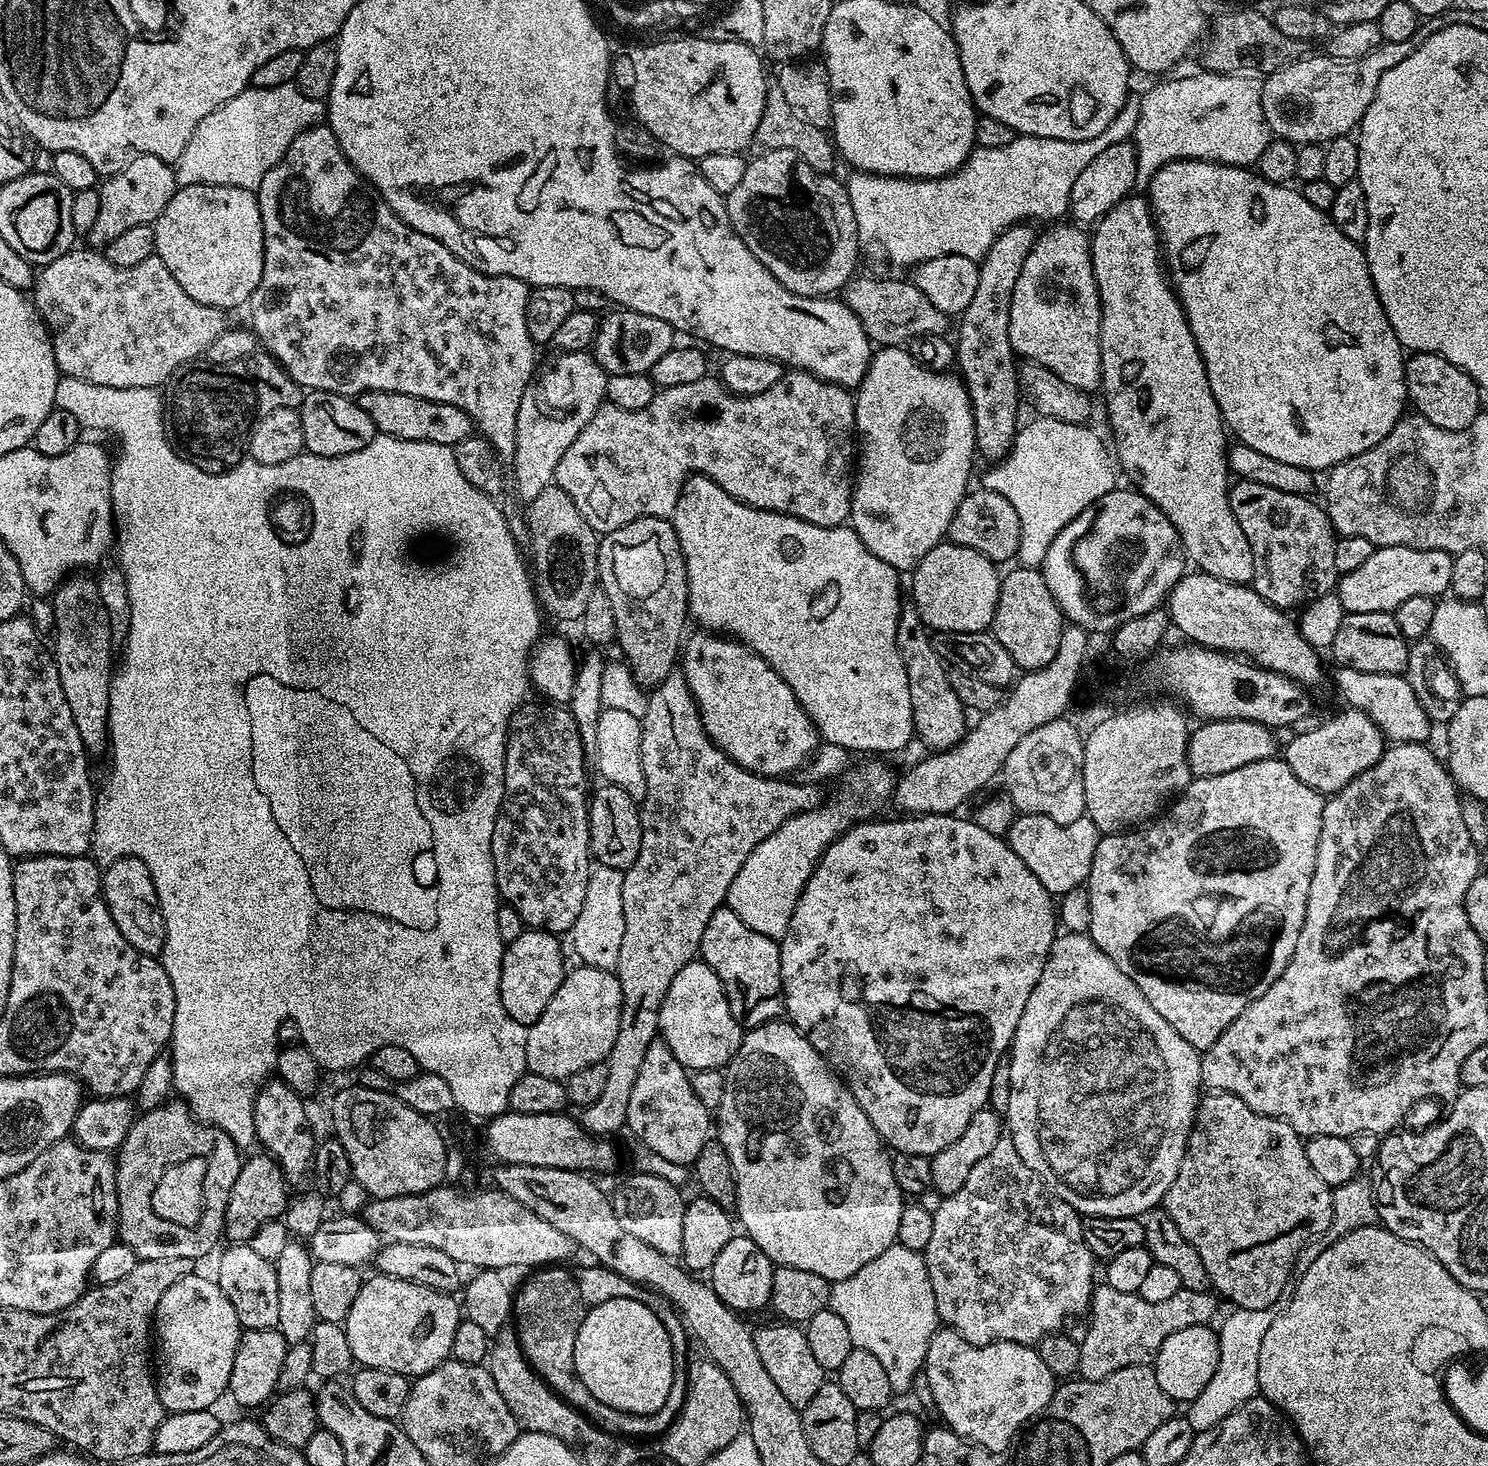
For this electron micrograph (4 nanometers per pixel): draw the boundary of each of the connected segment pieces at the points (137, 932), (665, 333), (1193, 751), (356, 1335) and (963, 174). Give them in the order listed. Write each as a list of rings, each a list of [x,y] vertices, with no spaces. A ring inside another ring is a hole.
[[[118,858],[103,869],[102,887],[110,918],[114,918],[114,926],[122,930],[122,938],[126,938],[134,950],[159,957],[164,948],[166,926],[162,922],[162,910],[158,906],[158,894],[154,890],[154,878],[150,878],[150,870],[146,870],[138,858]]]
[[[627,310],[612,311],[596,325],[596,336],[592,339],[590,349],[593,358],[604,367],[609,376],[651,373],[654,362],[658,362],[658,358],[662,358],[666,350],[674,347],[672,325],[662,322],[662,318],[650,318],[650,314],[638,314]]]
[[[1205,720],[1197,725],[1188,738],[1188,765],[1193,777],[1227,774],[1229,770],[1238,770],[1238,766],[1250,766],[1250,762],[1270,760],[1277,755],[1277,733],[1264,724],[1249,720]]]
[[[372,1274],[369,1280],[367,1277],[361,1283],[358,1298],[354,1298],[354,1306],[350,1306],[350,1314],[344,1319],[343,1325],[346,1338],[350,1338],[352,1359],[357,1365],[378,1370],[394,1370],[403,1376],[415,1378],[424,1376],[451,1357],[454,1330],[458,1330],[461,1319],[462,1304],[455,1295],[430,1290],[414,1282]]]
[[[1129,94],[1114,122],[1110,122],[1110,126],[1106,126],[1098,138],[1051,140],[1016,134],[1006,146],[977,146],[957,172],[933,180],[911,180],[908,176],[879,176],[873,172],[853,171],[852,177],[846,180],[846,187],[850,206],[854,206],[854,222],[858,228],[868,228],[868,236],[872,236],[872,232],[876,232],[876,236],[888,236],[892,244],[900,244],[900,252],[908,252],[904,244],[912,240],[912,232],[924,232],[924,228],[928,228],[928,236],[932,236],[932,248],[928,248],[928,252],[932,252],[932,258],[958,254],[962,258],[979,261],[982,253],[990,250],[990,246],[994,246],[994,242],[1010,225],[1048,219],[1059,221],[1063,217],[1060,215],[1069,211],[1070,194],[1078,174],[1082,174],[1082,170],[1086,170],[1086,166],[1090,166],[1090,162],[1102,154],[1102,150],[1114,146],[1114,142],[1131,141],[1138,126],[1139,109],[1140,96]]]

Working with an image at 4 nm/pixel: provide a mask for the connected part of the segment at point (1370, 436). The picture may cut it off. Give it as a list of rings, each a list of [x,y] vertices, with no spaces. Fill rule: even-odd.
[[[1175,160],[1158,169],[1147,181],[1146,188],[1146,199],[1154,213],[1156,231],[1160,233],[1162,259],[1176,297],[1184,308],[1194,342],[1202,354],[1206,374],[1210,378],[1210,390],[1214,390],[1227,431],[1239,443],[1266,454],[1266,458],[1276,458],[1280,462],[1311,470],[1331,470],[1334,465],[1346,462],[1346,458],[1354,458],[1370,450],[1370,446],[1378,446],[1378,442],[1382,442],[1382,438],[1386,438],[1400,417],[1405,415],[1409,403],[1404,377],[1406,350],[1398,342],[1394,326],[1390,326],[1386,318],[1386,310],[1382,310],[1363,247],[1351,241],[1329,213],[1310,206],[1295,187],[1270,182],[1251,167],[1239,168],[1213,160]]]

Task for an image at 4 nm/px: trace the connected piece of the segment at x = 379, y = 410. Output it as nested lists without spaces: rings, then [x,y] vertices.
[[[390,390],[364,392],[355,397],[355,402],[359,408],[366,410],[366,414],[370,414],[370,422],[374,422],[377,433],[382,436],[455,446],[474,432],[471,418],[458,410],[458,406],[450,406],[446,402],[430,402],[426,398],[414,398],[414,394],[394,394]]]

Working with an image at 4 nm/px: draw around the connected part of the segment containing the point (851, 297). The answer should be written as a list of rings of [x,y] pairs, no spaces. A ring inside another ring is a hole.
[[[864,276],[853,278],[842,289],[844,303],[854,310],[862,330],[866,330],[868,339],[876,346],[904,346],[909,340],[922,334],[945,335],[949,330],[949,317],[945,316],[922,290],[918,290],[907,279],[871,280]]]

